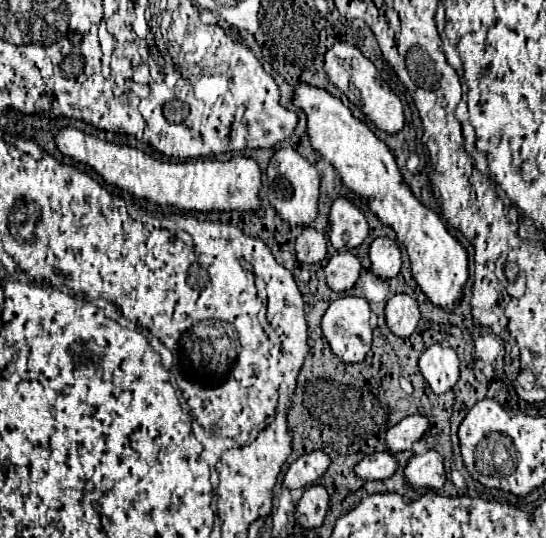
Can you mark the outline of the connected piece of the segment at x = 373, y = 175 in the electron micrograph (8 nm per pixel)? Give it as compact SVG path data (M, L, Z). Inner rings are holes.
M298 83L294 87L292 103L306 115L306 135L312 149L318 151L324 161L334 165L342 183L358 197L364 197L368 201L368 209L384 225L390 225L396 231L398 241L408 251L412 275L424 295L434 305L454 311L458 307L462 287L468 281L468 255L464 247L448 233L438 215L414 197L410 187L404 183L386 143L380 141L362 121L358 121L350 109L340 103L340 99L320 87Z

